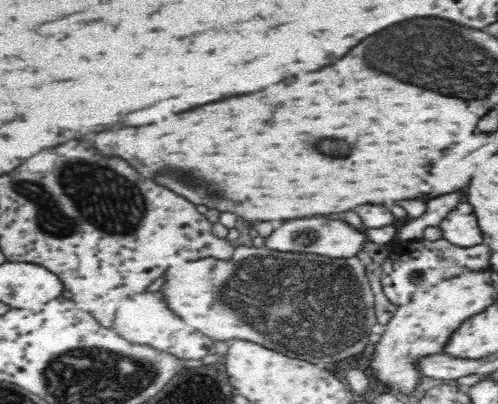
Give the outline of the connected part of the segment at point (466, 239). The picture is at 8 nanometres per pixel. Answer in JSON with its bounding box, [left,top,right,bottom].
[440,204,482,247]

